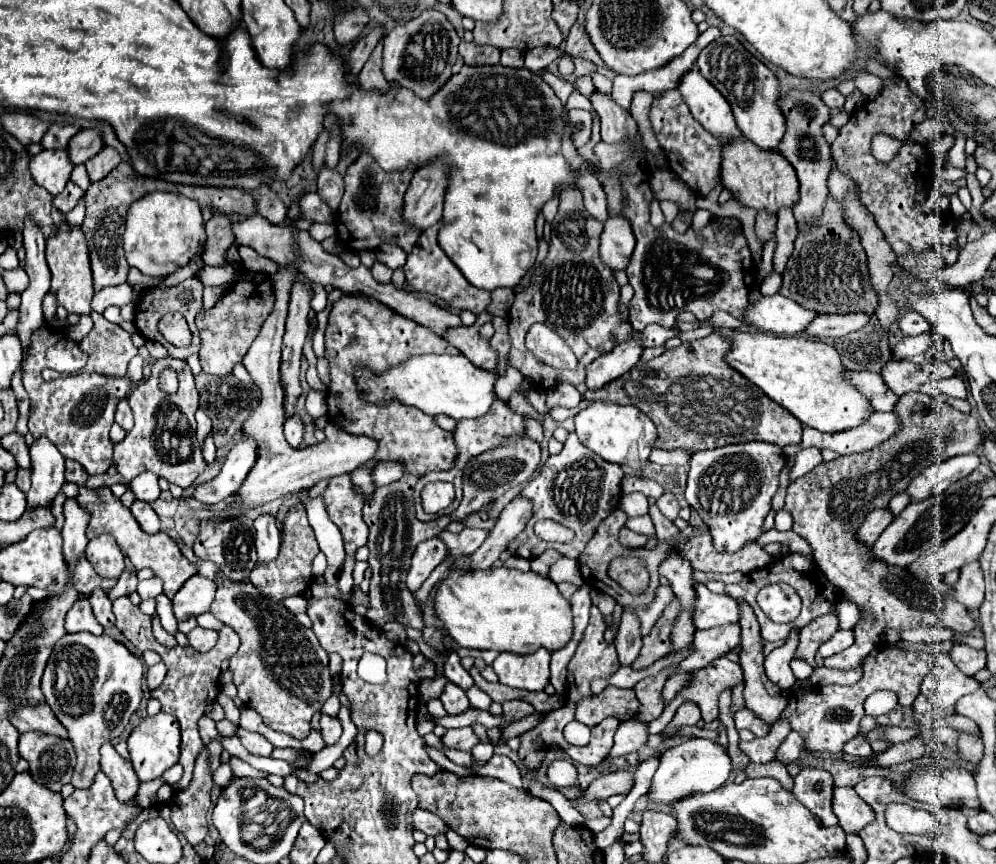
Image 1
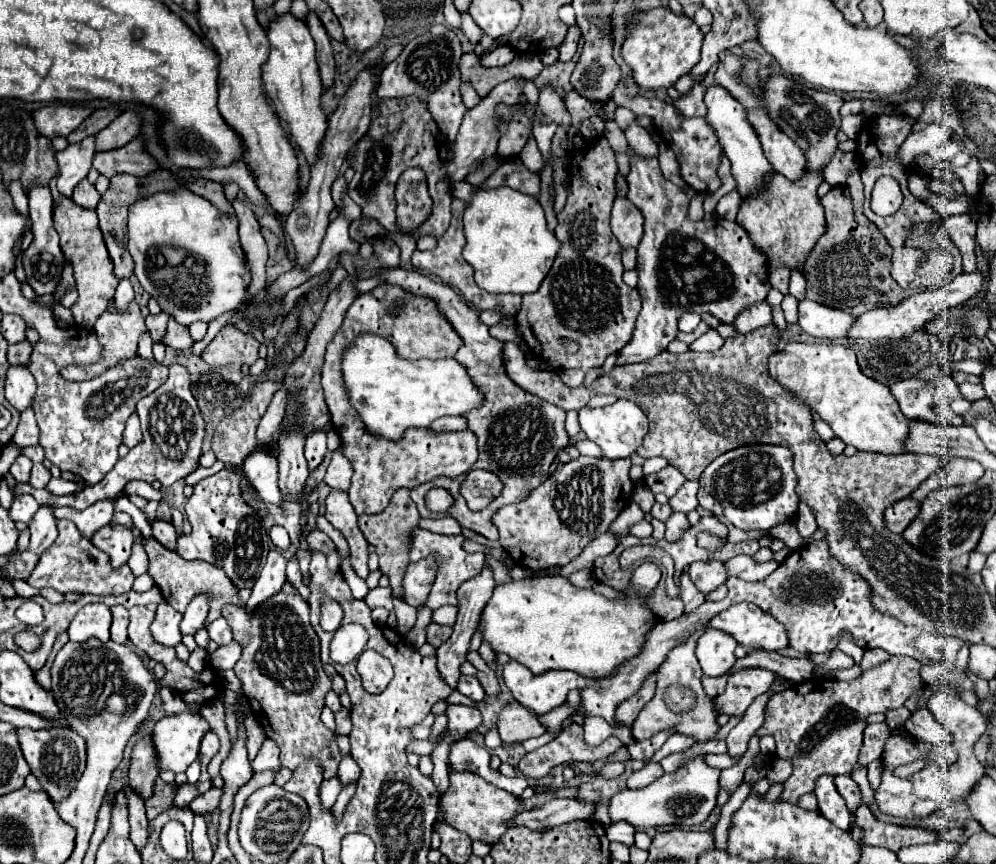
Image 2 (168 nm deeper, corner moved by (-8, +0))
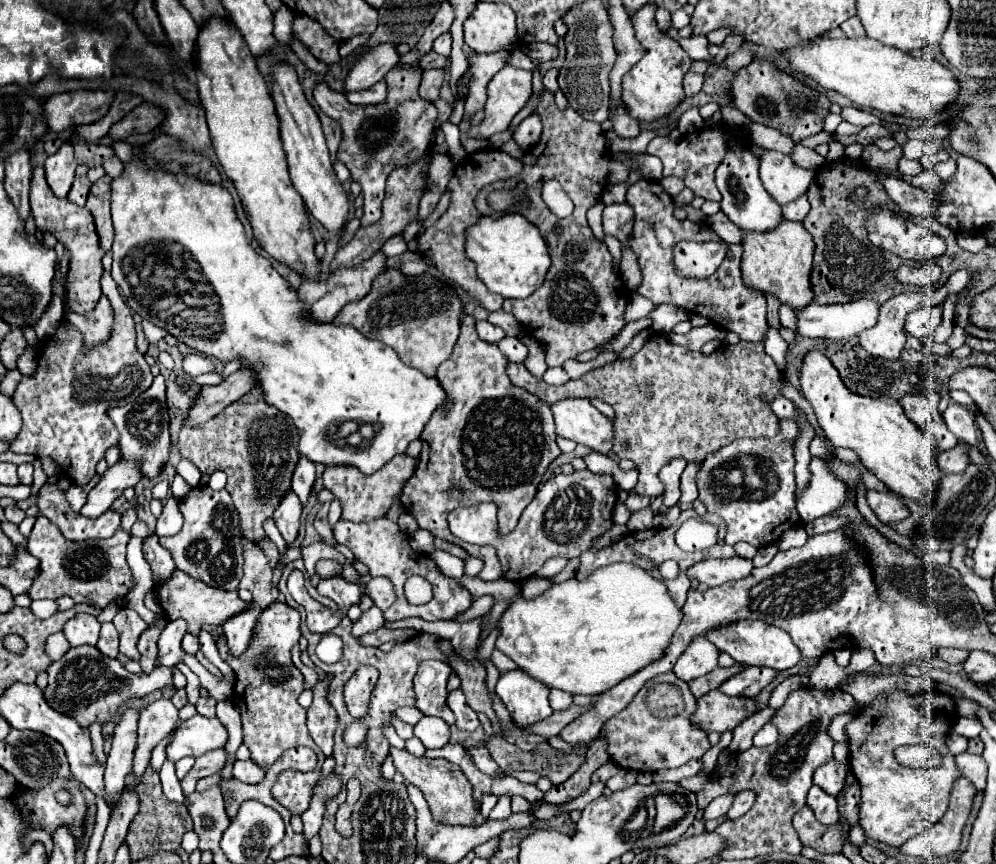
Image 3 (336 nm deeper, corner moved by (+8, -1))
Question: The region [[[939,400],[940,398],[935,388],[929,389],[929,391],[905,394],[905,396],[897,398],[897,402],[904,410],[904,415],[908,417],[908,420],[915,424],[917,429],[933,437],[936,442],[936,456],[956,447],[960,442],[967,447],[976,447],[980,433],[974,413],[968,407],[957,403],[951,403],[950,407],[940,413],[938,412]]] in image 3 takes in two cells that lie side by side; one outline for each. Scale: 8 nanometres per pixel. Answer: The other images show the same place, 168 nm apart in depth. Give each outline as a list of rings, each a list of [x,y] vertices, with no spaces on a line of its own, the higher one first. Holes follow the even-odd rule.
[[[936,389],[905,394],[897,398],[899,406],[904,410],[904,415],[915,424],[917,429],[932,436],[936,442],[936,456],[959,444],[958,438],[948,430],[946,423],[938,412],[940,398]]]
[[[951,403],[951,406],[946,408],[941,416],[948,430],[958,438],[959,442],[967,447],[976,447],[980,433],[974,413],[968,407]]]

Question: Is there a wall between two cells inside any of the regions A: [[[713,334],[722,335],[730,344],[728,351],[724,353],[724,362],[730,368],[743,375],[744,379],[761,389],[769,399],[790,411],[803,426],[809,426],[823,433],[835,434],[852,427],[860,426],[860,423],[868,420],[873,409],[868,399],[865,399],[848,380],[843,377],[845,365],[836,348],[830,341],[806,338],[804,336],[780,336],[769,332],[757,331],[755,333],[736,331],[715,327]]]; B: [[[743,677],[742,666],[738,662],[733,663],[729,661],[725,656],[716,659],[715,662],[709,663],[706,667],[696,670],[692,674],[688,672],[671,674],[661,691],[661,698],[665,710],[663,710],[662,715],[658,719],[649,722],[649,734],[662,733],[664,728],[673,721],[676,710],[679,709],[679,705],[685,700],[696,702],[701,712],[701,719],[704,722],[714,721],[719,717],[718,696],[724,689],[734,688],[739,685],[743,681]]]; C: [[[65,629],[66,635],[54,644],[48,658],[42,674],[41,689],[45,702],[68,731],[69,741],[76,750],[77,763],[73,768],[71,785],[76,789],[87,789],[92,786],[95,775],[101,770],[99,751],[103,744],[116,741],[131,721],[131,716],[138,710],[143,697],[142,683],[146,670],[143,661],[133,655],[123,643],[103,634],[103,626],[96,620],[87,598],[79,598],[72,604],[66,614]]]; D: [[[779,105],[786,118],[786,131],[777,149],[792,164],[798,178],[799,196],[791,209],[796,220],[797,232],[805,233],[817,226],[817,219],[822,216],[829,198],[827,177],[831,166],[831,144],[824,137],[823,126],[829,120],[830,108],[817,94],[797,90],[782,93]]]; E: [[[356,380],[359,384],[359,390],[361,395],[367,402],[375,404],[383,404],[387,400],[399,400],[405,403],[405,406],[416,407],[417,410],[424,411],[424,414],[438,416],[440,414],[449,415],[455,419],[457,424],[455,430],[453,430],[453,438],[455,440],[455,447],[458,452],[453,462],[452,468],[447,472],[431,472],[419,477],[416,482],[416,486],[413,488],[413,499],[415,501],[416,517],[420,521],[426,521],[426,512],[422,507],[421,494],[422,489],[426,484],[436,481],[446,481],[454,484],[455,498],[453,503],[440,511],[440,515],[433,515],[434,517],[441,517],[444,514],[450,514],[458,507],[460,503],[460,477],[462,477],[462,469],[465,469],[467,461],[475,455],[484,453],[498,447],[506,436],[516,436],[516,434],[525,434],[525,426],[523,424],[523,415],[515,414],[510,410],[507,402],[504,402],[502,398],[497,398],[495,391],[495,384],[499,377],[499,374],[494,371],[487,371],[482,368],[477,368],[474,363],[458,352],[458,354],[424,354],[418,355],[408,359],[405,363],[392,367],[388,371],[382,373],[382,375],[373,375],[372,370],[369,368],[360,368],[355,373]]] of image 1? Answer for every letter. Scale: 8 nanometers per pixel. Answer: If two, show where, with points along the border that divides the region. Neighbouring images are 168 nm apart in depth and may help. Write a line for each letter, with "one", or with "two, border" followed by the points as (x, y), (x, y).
A: one
B: two, border (690, 674), (684, 685), (666, 706)
C: two, border (67, 633), (86, 631), (96, 635), (102, 634)
D: one
E: two, border (497, 398), (484, 414), (476, 417), (461, 418), (456, 421)

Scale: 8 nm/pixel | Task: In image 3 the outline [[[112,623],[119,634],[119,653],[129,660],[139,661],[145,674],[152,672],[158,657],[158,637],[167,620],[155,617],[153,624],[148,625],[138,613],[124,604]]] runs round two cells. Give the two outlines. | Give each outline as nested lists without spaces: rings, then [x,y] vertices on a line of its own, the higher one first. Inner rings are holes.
[[[125,604],[118,610],[112,623],[119,634],[119,653],[138,662],[141,657],[137,647],[138,639],[140,634],[144,633],[145,627],[148,627],[148,623]]]
[[[155,617],[153,624],[145,627],[144,633],[139,636],[137,643],[138,652],[141,654],[139,664],[142,672],[146,672],[145,674],[152,672],[155,668],[154,662],[158,657],[158,637],[160,637],[160,633],[162,633],[166,623],[167,620]]]

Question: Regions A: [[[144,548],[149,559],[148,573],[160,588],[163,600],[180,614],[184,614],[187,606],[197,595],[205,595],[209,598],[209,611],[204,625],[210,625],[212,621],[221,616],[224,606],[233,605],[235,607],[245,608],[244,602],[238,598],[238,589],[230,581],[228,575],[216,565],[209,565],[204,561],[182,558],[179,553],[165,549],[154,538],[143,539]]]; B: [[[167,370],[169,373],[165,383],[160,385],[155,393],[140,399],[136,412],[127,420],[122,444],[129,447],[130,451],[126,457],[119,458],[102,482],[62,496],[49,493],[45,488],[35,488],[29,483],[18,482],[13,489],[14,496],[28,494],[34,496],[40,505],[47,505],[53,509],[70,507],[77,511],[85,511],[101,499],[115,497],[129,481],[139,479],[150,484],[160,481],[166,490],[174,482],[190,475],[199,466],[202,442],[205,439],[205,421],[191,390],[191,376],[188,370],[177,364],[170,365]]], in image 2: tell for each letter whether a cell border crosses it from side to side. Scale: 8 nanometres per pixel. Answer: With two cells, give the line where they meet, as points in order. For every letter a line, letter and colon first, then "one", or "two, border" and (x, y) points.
A: one
B: two, border (136, 412), (141, 438), (130, 448)

